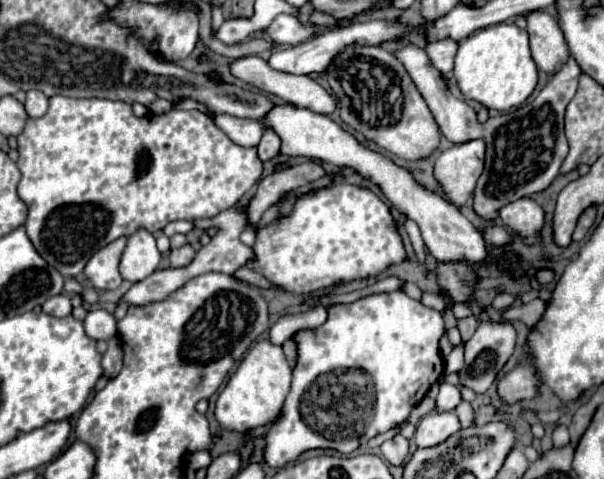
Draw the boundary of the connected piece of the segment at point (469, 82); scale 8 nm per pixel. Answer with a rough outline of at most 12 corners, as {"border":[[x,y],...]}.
{"border":[[498,23],[460,41],[454,77],[488,109],[538,81],[528,33]]}

